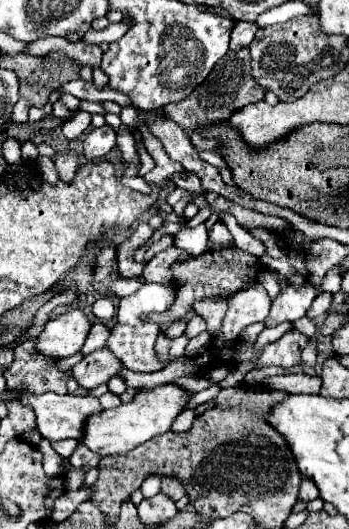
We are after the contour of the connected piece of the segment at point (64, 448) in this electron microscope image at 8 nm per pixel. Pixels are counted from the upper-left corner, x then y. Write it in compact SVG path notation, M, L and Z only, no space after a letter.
M65 439L65 441L57 441L57 443L51 443L53 445L53 449L65 459L65 457L69 457L71 453L73 453L73 449L77 447L77 441L73 441L73 439Z

